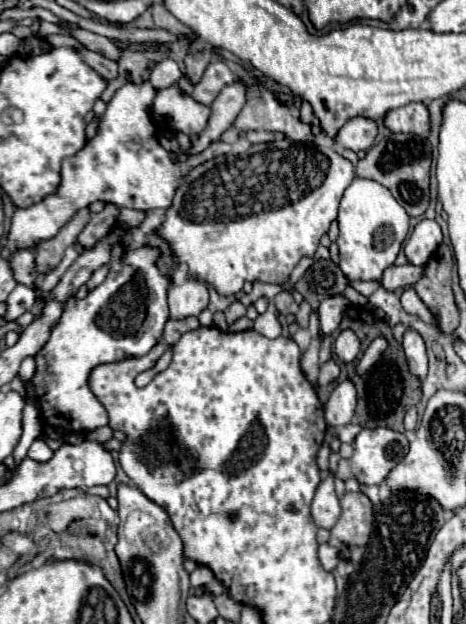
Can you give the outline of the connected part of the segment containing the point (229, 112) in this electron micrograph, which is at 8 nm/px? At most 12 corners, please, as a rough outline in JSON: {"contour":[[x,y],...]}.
{"contour":[[238,81],[224,87],[210,105],[206,129],[192,137],[200,153],[234,123],[246,103]]}

